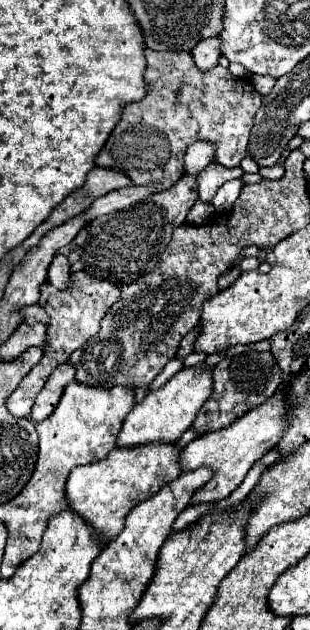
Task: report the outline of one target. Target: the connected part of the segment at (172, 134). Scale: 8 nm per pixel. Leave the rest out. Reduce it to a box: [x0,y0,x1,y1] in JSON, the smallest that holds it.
[97,49,263,191]

